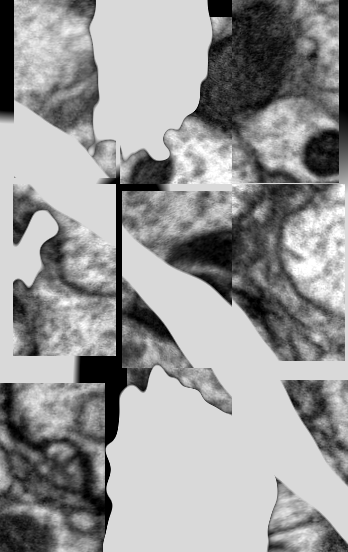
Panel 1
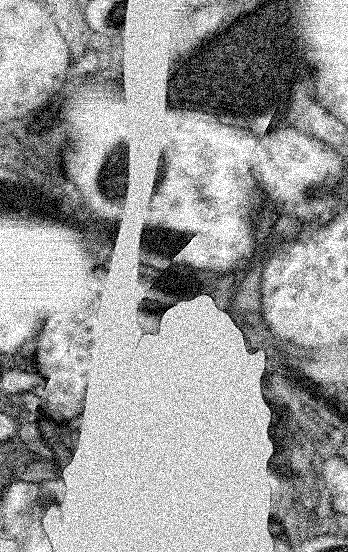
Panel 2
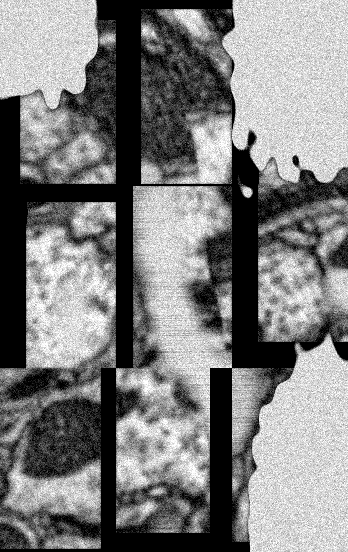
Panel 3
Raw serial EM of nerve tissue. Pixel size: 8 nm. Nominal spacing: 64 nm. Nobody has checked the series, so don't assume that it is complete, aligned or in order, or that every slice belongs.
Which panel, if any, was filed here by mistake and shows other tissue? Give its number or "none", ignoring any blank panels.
none

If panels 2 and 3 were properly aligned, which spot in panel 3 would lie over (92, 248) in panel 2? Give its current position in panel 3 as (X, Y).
(286, 221)

